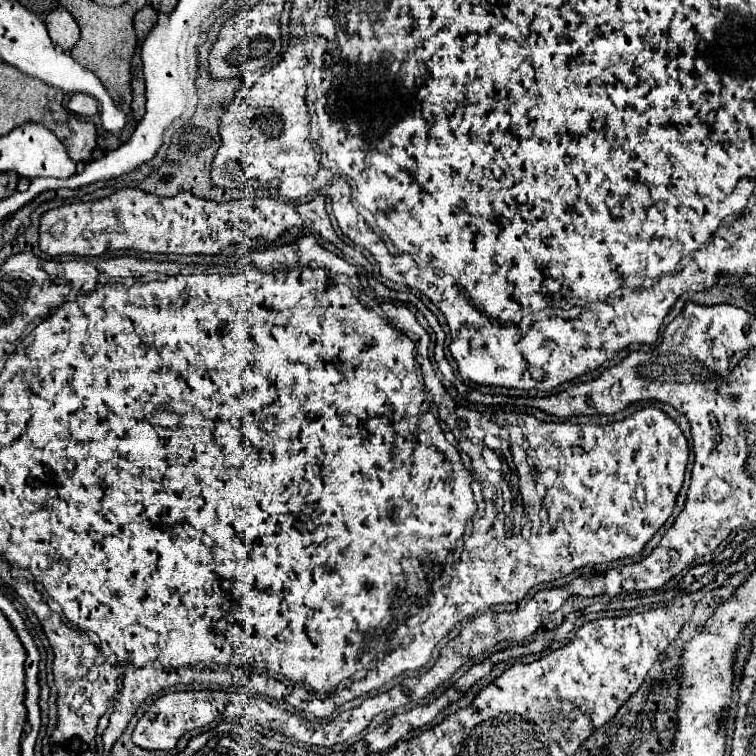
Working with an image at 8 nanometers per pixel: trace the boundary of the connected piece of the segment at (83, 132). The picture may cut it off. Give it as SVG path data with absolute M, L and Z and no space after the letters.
M74 122L74 134L70 134L68 140L64 140L70 144L70 152L68 156L74 162L88 162L90 160L90 152L96 146L96 128L92 122Z

